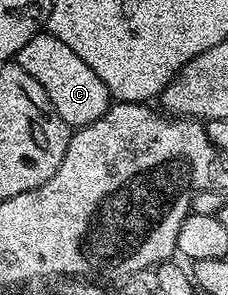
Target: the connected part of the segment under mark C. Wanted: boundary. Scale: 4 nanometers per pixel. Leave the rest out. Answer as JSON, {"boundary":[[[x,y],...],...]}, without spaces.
{"boundary":[[[46,30],[39,31],[25,42],[25,46],[21,46],[17,62],[25,74],[41,82],[45,94],[49,94],[49,102],[53,102],[53,110],[57,110],[57,114],[61,114],[63,121],[72,129],[78,130],[97,122],[97,118],[104,116],[113,103],[105,82],[101,82],[101,78],[97,78],[97,74],[93,74],[93,70],[89,70],[89,66],[85,66],[85,62],[81,62],[81,58],[77,58],[65,42],[61,42],[61,38]]]}

